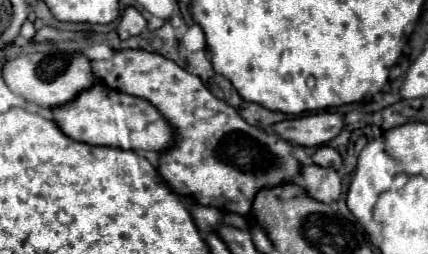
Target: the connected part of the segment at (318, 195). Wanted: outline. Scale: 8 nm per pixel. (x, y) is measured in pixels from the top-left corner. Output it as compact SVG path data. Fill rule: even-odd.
M316 164L302 166L302 184L312 198L324 204L336 202L342 188L340 176L334 168L322 168Z

